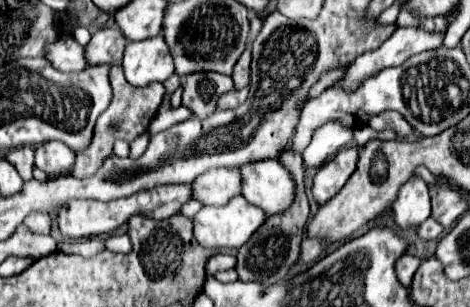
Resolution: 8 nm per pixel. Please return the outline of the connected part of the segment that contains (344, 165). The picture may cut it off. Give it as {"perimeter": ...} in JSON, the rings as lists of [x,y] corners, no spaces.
{"perimeter":[[[344,147],[330,161],[326,161],[314,177],[314,187],[312,187],[314,199],[320,205],[330,201],[342,189],[342,185],[346,185],[346,181],[356,169],[356,163],[358,163],[356,147]]]}

